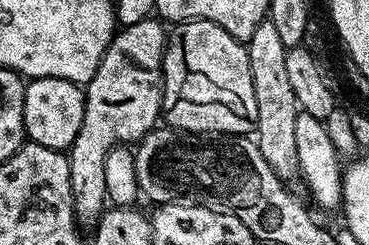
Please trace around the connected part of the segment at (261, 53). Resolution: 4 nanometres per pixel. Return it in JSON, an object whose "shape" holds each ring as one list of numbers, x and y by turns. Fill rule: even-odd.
{"shape":[[267,18,256,26,256,34,246,44,248,62,252,66,252,90,256,90,256,114,258,126,256,143,260,154,264,154,264,162,272,166,272,170,281,180,290,182,298,171,298,117,300,109,296,102,296,94,292,94,292,82,288,79,288,49,280,42,271,19]]}

